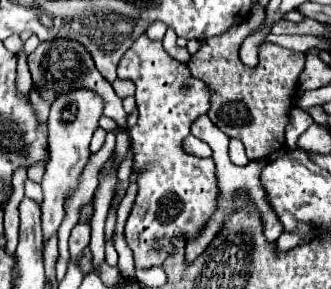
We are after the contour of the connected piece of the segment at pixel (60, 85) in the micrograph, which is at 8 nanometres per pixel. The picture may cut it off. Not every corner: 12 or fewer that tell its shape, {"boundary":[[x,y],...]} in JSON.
{"boundary":[[79,41],[39,43],[33,87],[47,103],[67,89],[95,89],[105,115],[125,129],[113,85]]}

